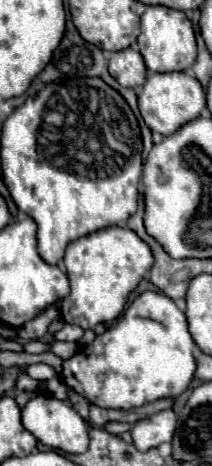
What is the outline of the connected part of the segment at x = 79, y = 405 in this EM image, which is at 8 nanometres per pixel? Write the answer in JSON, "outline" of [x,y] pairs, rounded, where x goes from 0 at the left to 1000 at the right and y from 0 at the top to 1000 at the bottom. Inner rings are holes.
{"outline":[[[344,837],[325,841],[325,863],[344,865],[349,878],[377,888],[377,893],[410,906],[420,899],[420,878],[429,867],[410,858],[358,845]]]}

